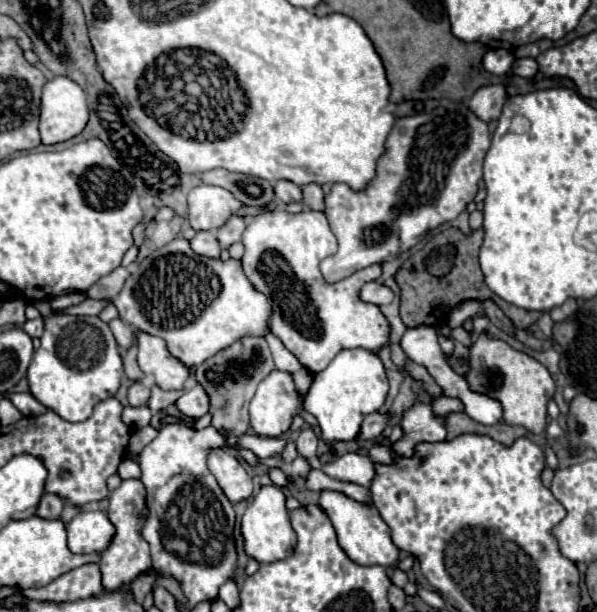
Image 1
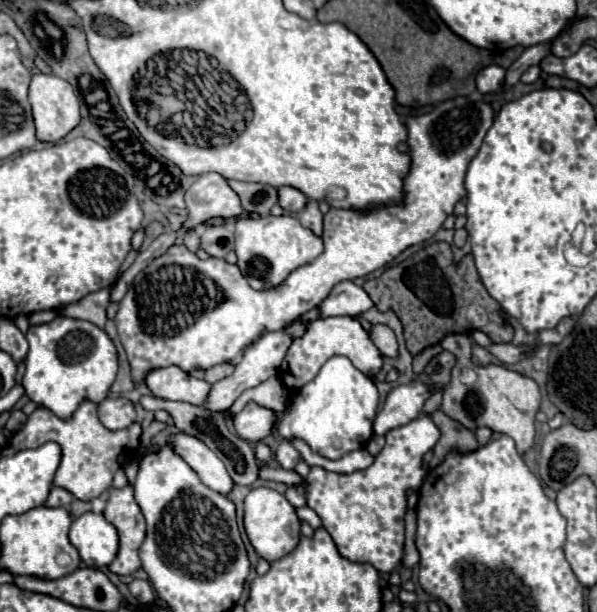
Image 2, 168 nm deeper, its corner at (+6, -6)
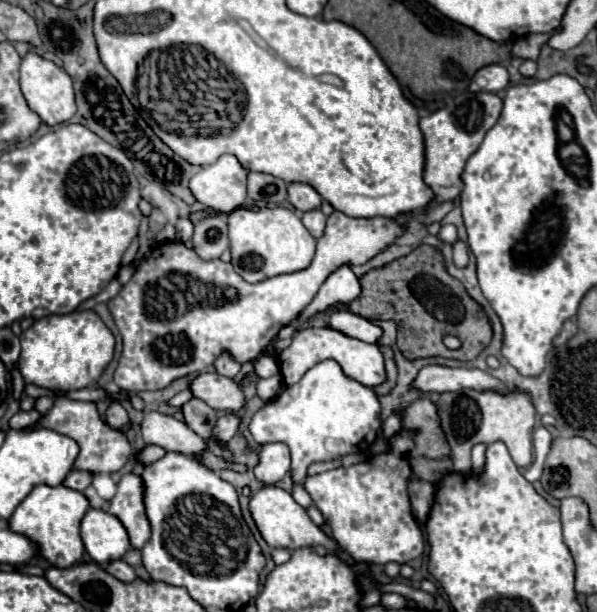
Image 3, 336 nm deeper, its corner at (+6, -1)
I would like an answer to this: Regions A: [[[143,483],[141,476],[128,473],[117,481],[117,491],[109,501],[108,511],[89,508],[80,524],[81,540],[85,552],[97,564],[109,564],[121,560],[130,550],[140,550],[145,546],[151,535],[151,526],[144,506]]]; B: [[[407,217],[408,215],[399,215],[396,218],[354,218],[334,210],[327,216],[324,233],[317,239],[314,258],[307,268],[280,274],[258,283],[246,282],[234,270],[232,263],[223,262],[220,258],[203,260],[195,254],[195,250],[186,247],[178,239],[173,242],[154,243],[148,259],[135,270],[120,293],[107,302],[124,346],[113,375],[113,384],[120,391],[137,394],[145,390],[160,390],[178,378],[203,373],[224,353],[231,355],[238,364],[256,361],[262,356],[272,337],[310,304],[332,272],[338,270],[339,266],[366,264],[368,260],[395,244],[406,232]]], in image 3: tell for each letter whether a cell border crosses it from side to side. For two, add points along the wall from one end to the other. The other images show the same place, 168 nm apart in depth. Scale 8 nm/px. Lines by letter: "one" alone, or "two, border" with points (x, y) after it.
A: two, border (106, 511), (111, 513), (122, 524), (131, 547)
B: one

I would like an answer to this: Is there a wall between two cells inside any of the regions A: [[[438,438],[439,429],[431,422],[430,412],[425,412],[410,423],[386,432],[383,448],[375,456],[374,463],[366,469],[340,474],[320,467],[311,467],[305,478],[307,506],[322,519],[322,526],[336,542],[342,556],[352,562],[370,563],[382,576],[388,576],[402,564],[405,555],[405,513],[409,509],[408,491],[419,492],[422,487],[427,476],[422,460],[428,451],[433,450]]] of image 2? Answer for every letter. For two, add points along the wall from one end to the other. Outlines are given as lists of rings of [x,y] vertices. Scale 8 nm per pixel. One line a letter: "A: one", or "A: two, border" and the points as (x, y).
A: one

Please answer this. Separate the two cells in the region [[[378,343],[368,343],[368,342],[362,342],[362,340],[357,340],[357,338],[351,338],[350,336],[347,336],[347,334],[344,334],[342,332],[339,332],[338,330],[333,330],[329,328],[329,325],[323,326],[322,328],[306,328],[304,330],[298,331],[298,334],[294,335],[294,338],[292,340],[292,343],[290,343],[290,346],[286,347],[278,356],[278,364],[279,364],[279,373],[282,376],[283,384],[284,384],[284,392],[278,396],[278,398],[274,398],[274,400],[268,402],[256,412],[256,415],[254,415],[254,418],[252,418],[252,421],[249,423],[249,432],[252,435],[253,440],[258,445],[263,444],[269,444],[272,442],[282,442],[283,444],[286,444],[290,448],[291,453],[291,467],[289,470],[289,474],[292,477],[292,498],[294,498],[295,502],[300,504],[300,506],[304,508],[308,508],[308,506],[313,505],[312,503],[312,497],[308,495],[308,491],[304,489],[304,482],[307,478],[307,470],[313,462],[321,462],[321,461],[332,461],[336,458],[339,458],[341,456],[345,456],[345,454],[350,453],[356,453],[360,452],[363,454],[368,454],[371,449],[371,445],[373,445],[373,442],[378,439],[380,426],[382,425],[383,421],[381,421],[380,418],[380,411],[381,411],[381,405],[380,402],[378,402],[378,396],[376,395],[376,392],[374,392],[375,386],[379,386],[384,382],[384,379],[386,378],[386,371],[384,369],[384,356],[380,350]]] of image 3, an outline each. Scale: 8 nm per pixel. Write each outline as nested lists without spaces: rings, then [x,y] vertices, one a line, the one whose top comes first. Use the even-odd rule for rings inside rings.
[[[329,325],[322,328],[306,328],[294,335],[290,346],[286,347],[278,356],[279,373],[282,376],[284,386],[296,384],[304,376],[308,369],[318,362],[332,359],[338,362],[347,377],[353,378],[364,386],[375,388],[384,382],[386,371],[384,369],[384,356],[378,343],[362,342],[357,338],[351,338],[338,330],[329,328]]]
[[[332,359],[318,362],[308,369],[299,382],[285,386],[284,392],[256,412],[249,423],[249,432],[258,445],[282,442],[290,448],[292,498],[304,508],[313,505],[304,489],[307,470],[313,462],[332,461],[345,454],[368,454],[378,439],[381,405],[374,388],[347,377]]]

